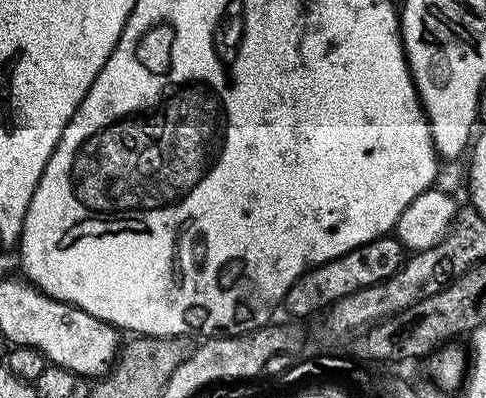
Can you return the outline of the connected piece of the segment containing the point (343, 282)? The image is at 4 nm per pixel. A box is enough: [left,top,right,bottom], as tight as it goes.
[283,236,407,320]

